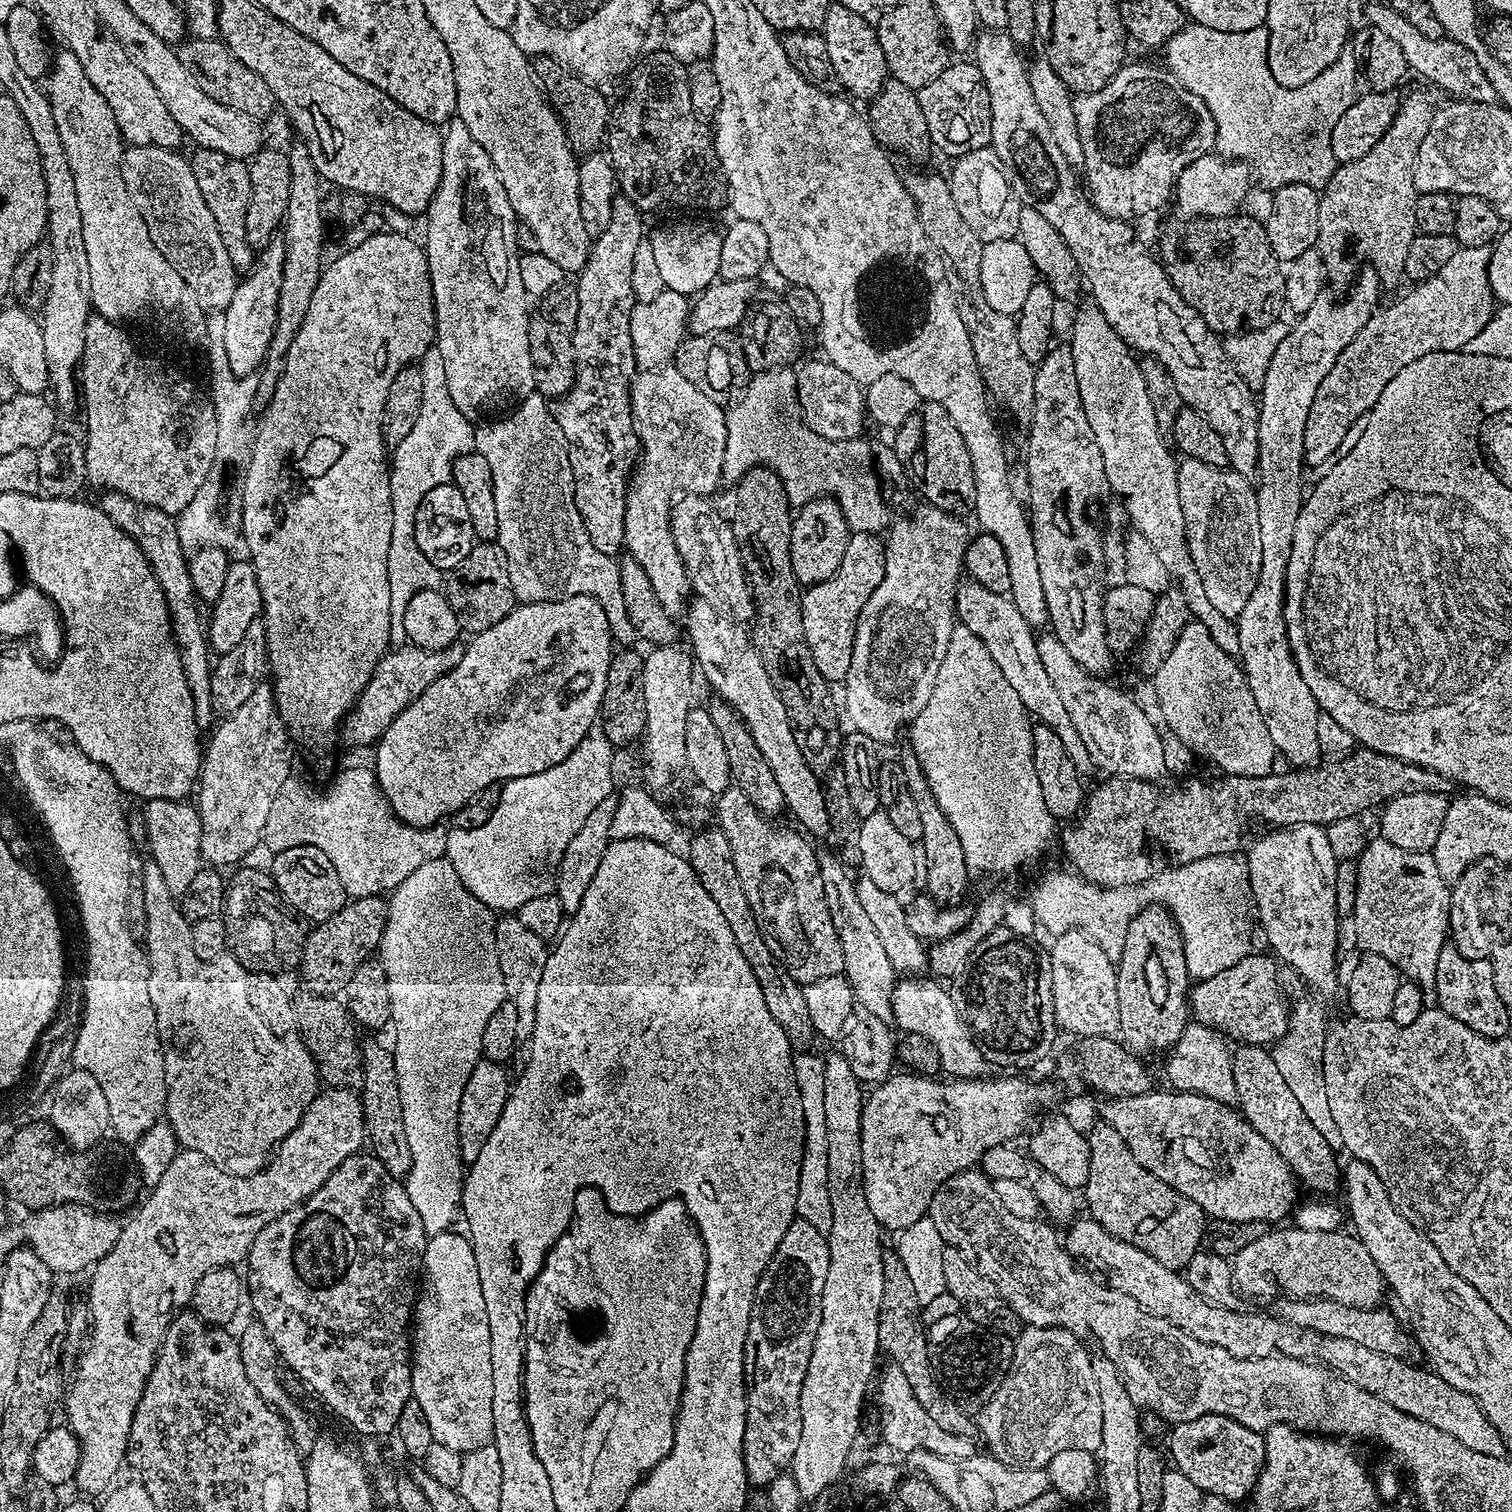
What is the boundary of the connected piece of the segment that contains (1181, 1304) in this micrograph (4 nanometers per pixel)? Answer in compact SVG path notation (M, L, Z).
M1076 1218L1071 1221L1072 1234L1068 1240L1066 1238L1069 1254L1077 1261L1085 1260L1094 1271L1101 1272L1105 1276L1103 1279L1107 1287L1116 1288L1131 1296L1137 1295L1136 1288L1148 1288L1144 1296L1142 1295L1144 1308L1156 1316L1165 1316L1172 1324L1183 1326L1186 1334L1198 1338L1198 1342L1222 1346L1222 1350L1230 1350L1234 1358L1247 1360L1277 1354L1299 1360L1317 1360L1324 1367L1334 1369L1339 1376L1382 1398L1382 1402L1458 1438L1462 1446L1478 1450L1478 1454L1499 1457L1505 1455L1504 1439L1498 1434L1490 1418L1486 1418L1479 1400L1462 1390L1454 1390L1450 1382L1446 1382L1427 1367L1415 1368L1414 1365L1408 1364L1412 1362L1407 1359L1387 1356L1378 1350L1358 1346L1357 1342L1347 1338L1321 1336L1310 1329L1295 1328L1274 1316L1269 1316L1264 1310L1235 1312L1221 1308L1203 1294L1191 1291L1187 1279L1179 1271L1162 1266L1162 1262L1146 1254L1146 1250L1138 1250L1138 1246L1110 1234L1097 1220L1083 1219Z

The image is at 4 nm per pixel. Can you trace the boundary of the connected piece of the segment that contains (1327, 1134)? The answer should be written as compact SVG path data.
M1300 1000L1291 1005L1290 1019L1283 1036L1276 1041L1271 1049L1271 1055L1283 1081L1290 1086L1291 1093L1298 1098L1302 1111L1314 1124L1319 1134L1333 1148L1339 1149L1342 1145L1342 1134L1338 1134L1338 1125L1330 1114L1330 1102L1326 1099L1326 1078L1322 1074L1322 1054L1324 1053L1324 1034L1326 1023L1320 1017L1316 1008L1311 1008L1306 1001Z

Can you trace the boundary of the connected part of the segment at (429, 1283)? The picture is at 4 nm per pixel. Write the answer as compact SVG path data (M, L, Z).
M456 1230L439 1232L428 1237L424 1251L422 1283L418 1288L416 1307L414 1309L414 1347L412 1349L412 1399L419 1402L426 1410L426 1419L430 1421L430 1434L436 1436L436 1443L450 1446L458 1453L473 1452L494 1440L494 1366L490 1362L490 1318L486 1318L486 1298L482 1298L482 1282L478 1278L478 1262L474 1262L472 1241L467 1235L456 1233Z

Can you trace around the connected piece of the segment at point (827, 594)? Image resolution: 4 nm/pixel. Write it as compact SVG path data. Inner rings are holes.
M852 532L848 538L846 554L842 554L842 566L826 582L807 585L800 598L802 610L802 634L806 634L806 646L810 646L810 658L818 666L818 674L829 685L839 685L850 670L850 658L854 658L854 636L862 606L878 590L878 584L886 574L885 541L874 532Z

